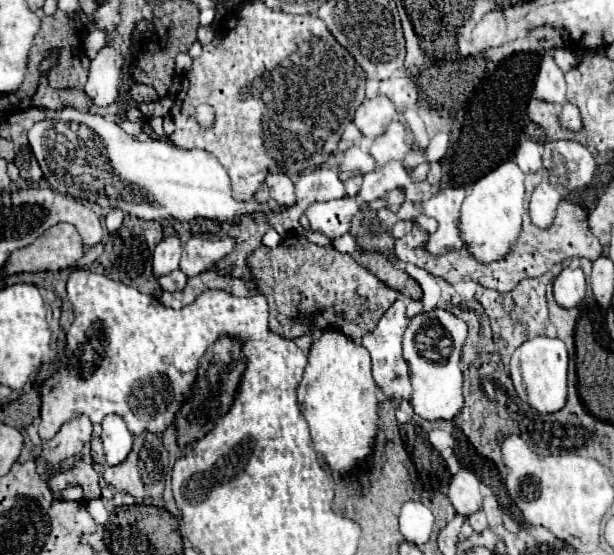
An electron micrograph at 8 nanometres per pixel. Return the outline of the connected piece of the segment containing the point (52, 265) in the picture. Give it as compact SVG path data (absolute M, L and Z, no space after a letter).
M61 223L49 229L49 233L43 233L33 245L17 249L3 269L5 273L57 271L75 265L85 253L87 247L83 245L77 229L69 223Z

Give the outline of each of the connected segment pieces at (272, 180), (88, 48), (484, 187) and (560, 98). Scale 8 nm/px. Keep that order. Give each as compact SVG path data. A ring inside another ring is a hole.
M271 173L265 179L265 185L271 193L271 199L277 201L279 205L291 205L295 201L295 189L293 181L285 173Z
M93 31L93 33L89 33L89 37L85 39L85 53L87 53L87 57L93 59L93 57L99 53L99 49L105 47L105 45L107 45L107 41L105 41L105 33L101 33L101 31Z
M505 161L489 175L471 185L461 207L461 239L469 245L469 251L483 263L497 261L509 253L511 245L521 231L523 215L523 177L525 173L513 161Z
M545 51L541 55L541 69L535 81L535 95L543 101L565 103L565 79L563 71L555 63L553 51Z

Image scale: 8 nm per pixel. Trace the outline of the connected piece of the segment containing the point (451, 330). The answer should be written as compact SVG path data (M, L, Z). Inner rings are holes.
M433 309L429 313L419 313L413 319L409 319L403 337L403 357L409 365L409 375L413 383L411 405L419 417L427 421L453 419L461 411L463 377L459 367L459 355L465 339L465 321L447 309Z

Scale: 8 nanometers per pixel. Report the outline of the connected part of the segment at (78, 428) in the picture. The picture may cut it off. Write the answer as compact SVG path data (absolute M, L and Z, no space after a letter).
M77 415L65 423L45 445L45 469L59 469L61 459L77 455L91 441L91 421L87 415Z

